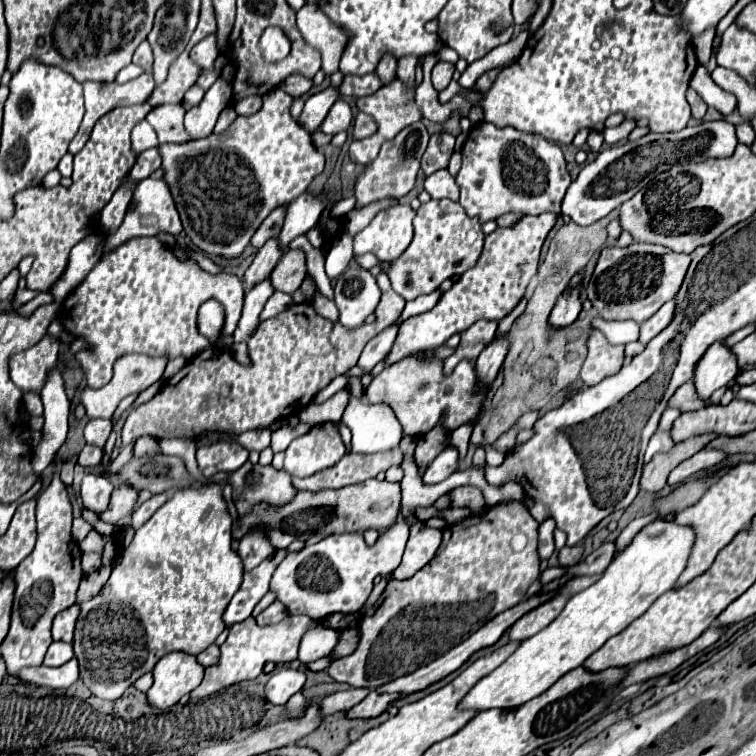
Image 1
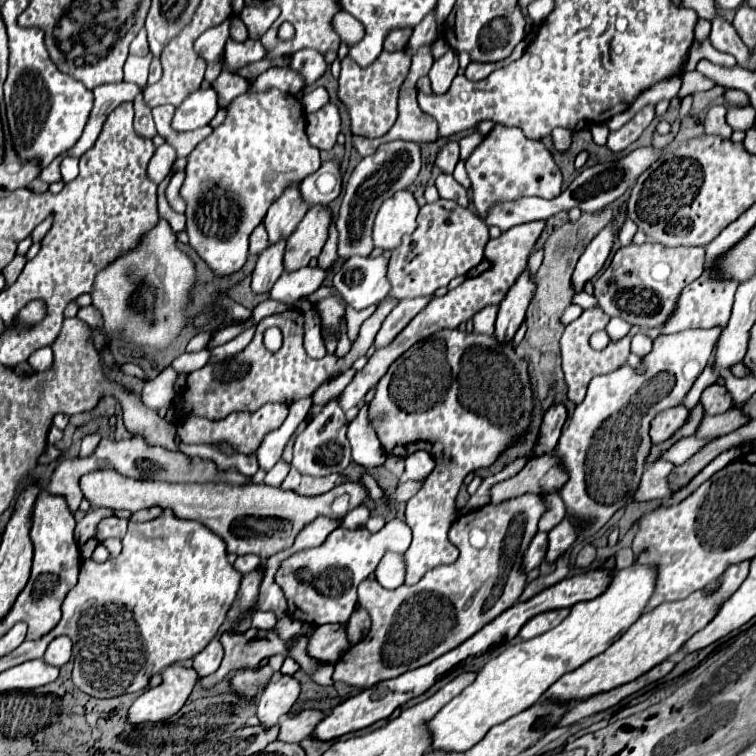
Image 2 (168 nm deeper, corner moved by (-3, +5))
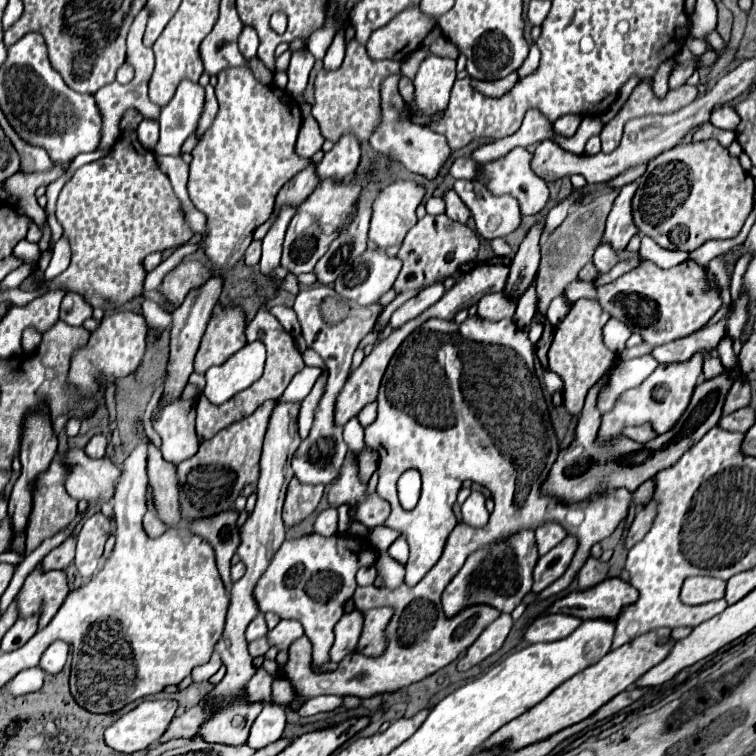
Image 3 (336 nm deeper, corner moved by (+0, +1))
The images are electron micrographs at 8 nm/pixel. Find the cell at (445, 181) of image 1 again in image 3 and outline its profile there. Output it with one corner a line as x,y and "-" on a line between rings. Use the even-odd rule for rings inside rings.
446,190
444,192
444,202
446,202
446,216
458,222
468,222
470,212
466,208
466,204
460,200
460,196
454,190

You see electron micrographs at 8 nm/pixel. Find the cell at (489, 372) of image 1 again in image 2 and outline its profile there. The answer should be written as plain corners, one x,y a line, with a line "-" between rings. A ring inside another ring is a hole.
529,270
515,280
511,286
511,292
507,292
503,304
499,304
497,324
495,324
495,336
499,340
511,340
515,330
525,318
527,304
531,302
531,296
535,294
535,278
529,274

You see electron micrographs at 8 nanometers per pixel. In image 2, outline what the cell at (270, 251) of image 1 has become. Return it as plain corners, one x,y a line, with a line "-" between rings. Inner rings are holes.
289,186
279,200
275,200
263,220
263,226
267,228
269,242
277,242
281,238
289,238
301,218
307,212
307,204
299,200
299,186

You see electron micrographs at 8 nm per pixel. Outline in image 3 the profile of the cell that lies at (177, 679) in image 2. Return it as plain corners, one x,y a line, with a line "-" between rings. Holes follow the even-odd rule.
176,700
140,702
134,710
118,718
106,732
106,744
124,754
148,748
166,732
178,708

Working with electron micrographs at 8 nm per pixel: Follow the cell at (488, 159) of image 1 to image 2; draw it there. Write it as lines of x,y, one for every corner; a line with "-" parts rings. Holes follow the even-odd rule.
497,124
469,156
465,168
471,180
473,204
481,218
487,216
487,210
497,200
517,200
523,196
553,200
561,194
561,172
553,154
539,140
529,140
519,128
505,128

